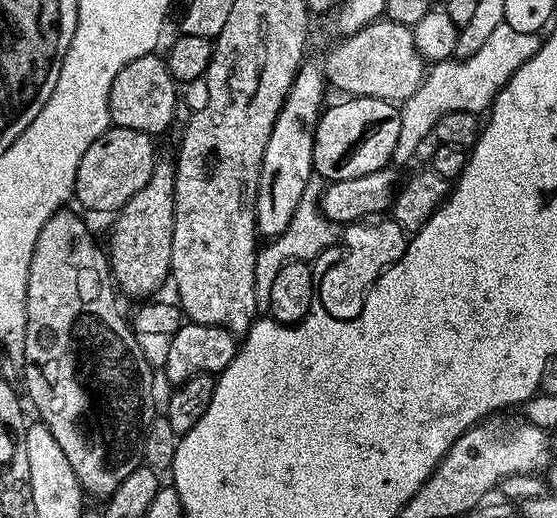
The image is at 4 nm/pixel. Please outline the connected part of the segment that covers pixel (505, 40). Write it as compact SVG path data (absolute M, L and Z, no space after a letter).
M506 22L488 36L488 41L477 53L467 59L453 57L433 64L425 72L422 84L410 97L400 104L400 141L394 150L393 162L406 163L422 147L422 142L431 138L434 122L444 113L453 111L473 111L482 113L489 108L498 96L499 89L506 84L533 55L540 46L539 36L535 33L520 33Z

